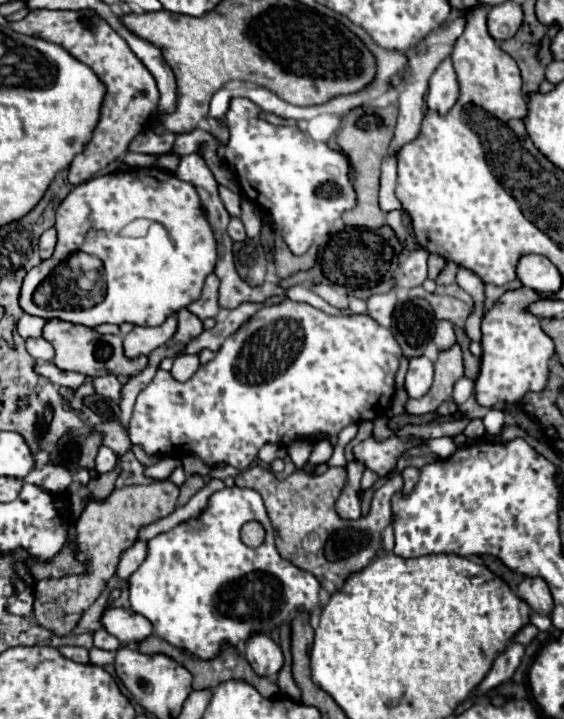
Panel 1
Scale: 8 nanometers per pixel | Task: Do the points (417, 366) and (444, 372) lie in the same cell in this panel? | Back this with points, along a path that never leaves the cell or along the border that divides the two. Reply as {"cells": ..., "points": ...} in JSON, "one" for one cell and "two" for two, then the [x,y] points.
{"cells":"two","points":[[409,400],[422,398],[423,396],[426,396],[428,393],[430,393],[431,386],[434,382],[434,363]]}

